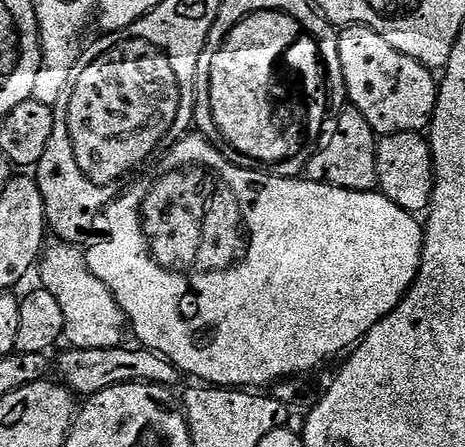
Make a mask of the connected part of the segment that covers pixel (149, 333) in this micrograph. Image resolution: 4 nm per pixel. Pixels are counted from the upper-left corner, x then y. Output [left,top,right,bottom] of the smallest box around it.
[87,133,424,389]

